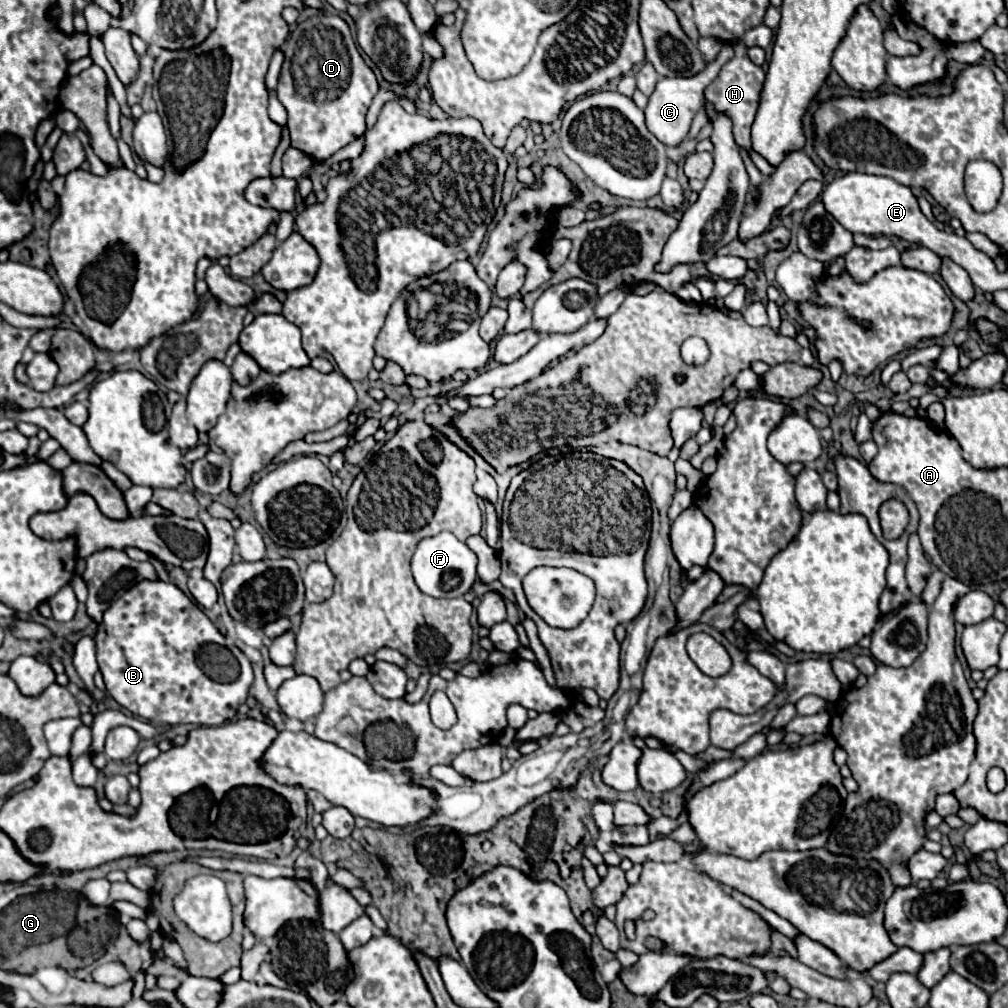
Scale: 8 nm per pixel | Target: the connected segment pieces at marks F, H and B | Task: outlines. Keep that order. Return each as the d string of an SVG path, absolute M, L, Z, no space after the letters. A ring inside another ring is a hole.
M443 531L433 537L425 537L411 559L411 569L417 587L431 597L461 597L465 595L471 585L477 581L477 555L463 543L459 541L453 533Z
M733 39L733 49L735 49L735 57L727 65L723 65L717 79L705 89L705 99L715 107L717 113L723 113L731 119L735 143L739 147L751 149L751 139L749 139L751 123L753 123L757 107L759 107L759 93L761 93L761 87L763 87L763 81L765 81L765 73L763 73L761 67L757 67L747 57L747 47L743 45L741 39Z
M141 581L131 587L119 601L115 601L103 615L97 627L97 661L103 673L107 693L135 717L153 723L191 723L191 725L223 725L237 715L239 705L245 703L249 687L253 683L251 663L237 647L227 647L225 637L207 619L207 615L173 583L165 581ZM207 645L225 647L239 663L239 673L217 671L213 677L207 675L199 651Z

